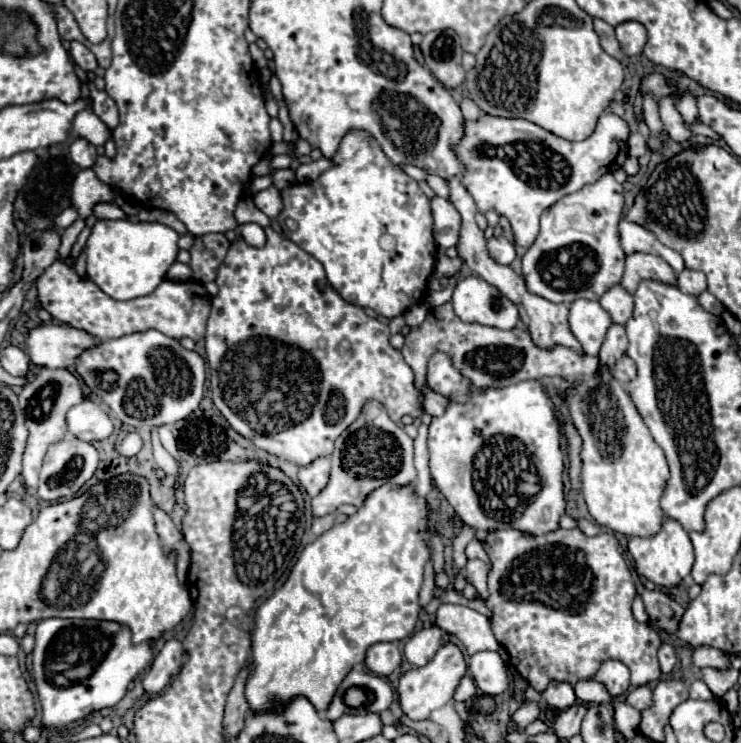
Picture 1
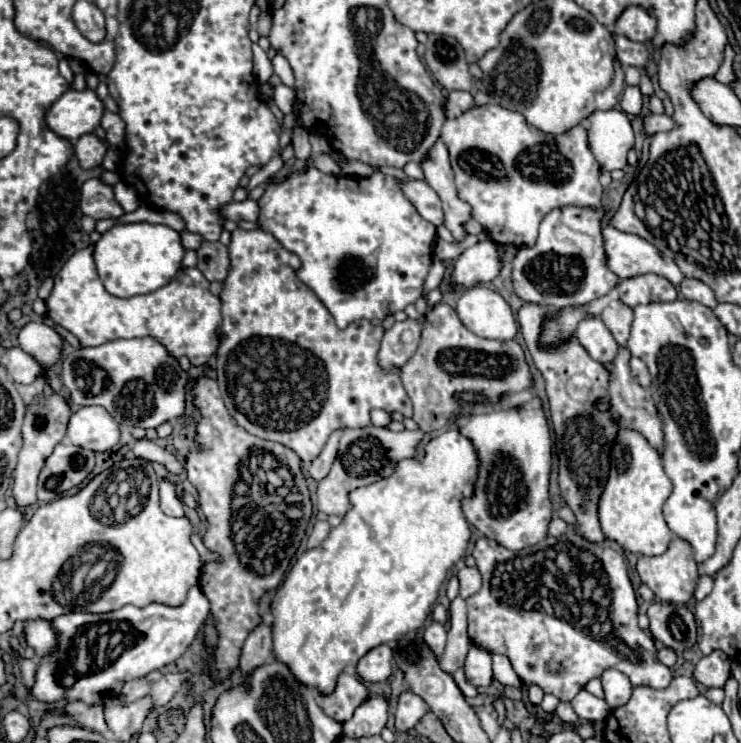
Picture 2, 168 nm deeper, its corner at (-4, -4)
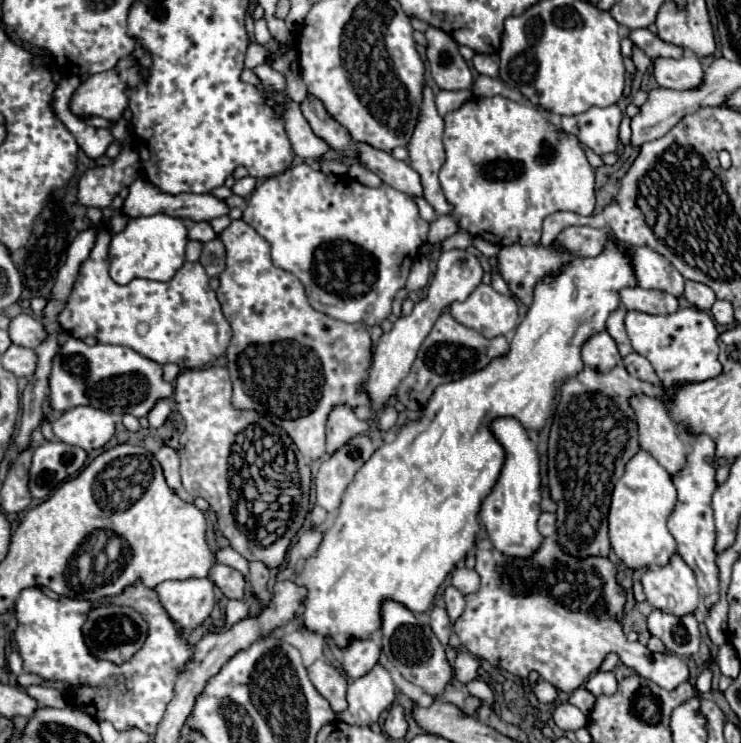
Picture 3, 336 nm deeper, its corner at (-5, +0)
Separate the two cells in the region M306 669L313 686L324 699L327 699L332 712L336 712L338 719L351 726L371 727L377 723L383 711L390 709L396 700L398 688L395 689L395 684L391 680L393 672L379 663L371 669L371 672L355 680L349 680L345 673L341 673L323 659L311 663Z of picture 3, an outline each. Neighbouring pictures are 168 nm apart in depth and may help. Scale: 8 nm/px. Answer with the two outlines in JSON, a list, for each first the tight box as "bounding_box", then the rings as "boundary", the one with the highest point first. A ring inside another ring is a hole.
[{"bounding_box":[306,659,349,715],"boundary":[[[323,659],[311,663],[306,669],[313,686],[324,699],[327,699],[332,712],[338,715],[348,708],[346,692],[349,679],[345,673],[341,673]]]},{"bounding_box":[338,664,396,726],"boundary":[[[381,664],[371,672],[349,680],[346,692],[348,708],[338,714],[338,719],[351,726],[367,726],[377,723],[383,711],[390,709],[396,700],[395,684],[391,674]]]}]

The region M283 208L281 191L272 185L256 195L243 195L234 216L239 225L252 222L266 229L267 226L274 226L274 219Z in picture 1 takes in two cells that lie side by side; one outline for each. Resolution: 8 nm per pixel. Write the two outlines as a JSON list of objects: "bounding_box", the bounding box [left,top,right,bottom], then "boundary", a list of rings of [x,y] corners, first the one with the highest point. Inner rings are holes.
[{"bounding_box":[253,185,284,220],"boundary":[[[273,185],[253,195],[253,201],[256,207],[273,220],[277,218],[284,208],[281,191]]]},{"bounding_box":[234,193,274,229],"boundary":[[[248,193],[243,195],[238,202],[234,216],[239,225],[252,222],[265,229],[267,226],[274,226],[274,220],[256,207],[256,204],[254,204],[253,201],[253,195]]]}]

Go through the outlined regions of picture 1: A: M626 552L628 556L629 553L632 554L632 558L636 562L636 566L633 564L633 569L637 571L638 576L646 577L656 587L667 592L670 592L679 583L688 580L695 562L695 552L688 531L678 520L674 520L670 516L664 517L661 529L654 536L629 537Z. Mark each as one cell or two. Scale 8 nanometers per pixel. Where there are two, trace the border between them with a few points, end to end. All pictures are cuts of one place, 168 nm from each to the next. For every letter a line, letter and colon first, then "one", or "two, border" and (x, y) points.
A: one

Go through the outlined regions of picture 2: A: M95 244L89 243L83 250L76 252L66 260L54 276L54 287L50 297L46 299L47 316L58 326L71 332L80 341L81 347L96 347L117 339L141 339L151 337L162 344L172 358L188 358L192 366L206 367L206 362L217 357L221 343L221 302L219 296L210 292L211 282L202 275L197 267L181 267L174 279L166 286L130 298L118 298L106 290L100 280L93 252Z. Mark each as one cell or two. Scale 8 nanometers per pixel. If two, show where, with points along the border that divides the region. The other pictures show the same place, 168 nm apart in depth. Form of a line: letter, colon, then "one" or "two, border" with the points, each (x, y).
A: one

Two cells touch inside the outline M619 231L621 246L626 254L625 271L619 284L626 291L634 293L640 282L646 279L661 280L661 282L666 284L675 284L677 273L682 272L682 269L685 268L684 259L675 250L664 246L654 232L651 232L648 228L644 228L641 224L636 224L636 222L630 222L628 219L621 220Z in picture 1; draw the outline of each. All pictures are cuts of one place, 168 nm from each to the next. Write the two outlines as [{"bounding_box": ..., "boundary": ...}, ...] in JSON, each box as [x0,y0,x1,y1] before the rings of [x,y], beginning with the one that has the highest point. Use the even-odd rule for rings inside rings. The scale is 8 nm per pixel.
[{"bounding_box":[619,219,685,273],"boundary":[[[622,219],[619,224],[621,246],[626,255],[634,252],[646,252],[647,254],[656,254],[662,256],[674,272],[680,273],[685,268],[684,259],[670,248],[664,246],[658,237],[644,228],[641,224],[630,222],[628,219]]]},{"bounding_box":[619,252,677,293],"boundary":[[[634,252],[626,255],[625,271],[619,284],[623,288],[634,293],[642,280],[661,280],[666,284],[675,284],[677,272],[674,272],[670,264],[656,254],[646,252]]]}]

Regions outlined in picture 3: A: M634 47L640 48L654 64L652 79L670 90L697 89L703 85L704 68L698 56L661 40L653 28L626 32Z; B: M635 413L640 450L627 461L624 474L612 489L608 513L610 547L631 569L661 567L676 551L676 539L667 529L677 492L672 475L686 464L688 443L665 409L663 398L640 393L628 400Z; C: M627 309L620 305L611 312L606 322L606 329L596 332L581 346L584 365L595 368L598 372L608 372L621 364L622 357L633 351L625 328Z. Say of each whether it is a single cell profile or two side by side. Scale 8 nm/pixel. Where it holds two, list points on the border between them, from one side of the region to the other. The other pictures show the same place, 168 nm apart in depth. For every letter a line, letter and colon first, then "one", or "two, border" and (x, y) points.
A: two, border (684, 51), (680, 57), (658, 56), (653, 62)
B: two, border (640, 449), (647, 451), (671, 475)
C: two, border (606, 328), (606, 331), (616, 344), (618, 354), (621, 357)

